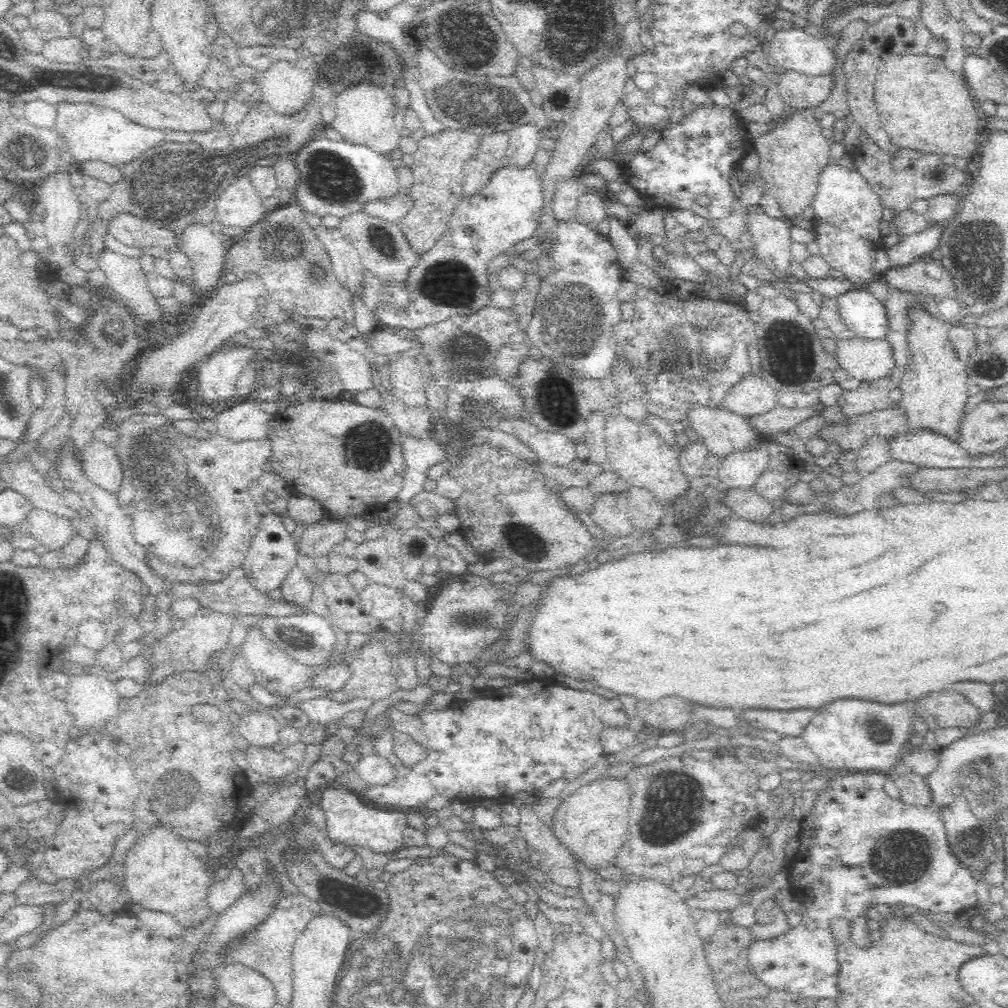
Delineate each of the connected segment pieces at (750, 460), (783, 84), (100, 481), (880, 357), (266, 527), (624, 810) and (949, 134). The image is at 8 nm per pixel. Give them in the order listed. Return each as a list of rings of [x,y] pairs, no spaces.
[[[766,445],[747,453],[729,454],[718,466],[717,479],[734,489],[752,489],[769,464]]]
[[[786,71],[780,75],[775,91],[790,111],[810,110],[826,102],[825,100],[832,94],[836,85],[835,74],[811,77]]]
[[[91,438],[78,452],[82,460],[82,470],[90,482],[114,494],[120,490],[123,476],[116,451]]]
[[[886,339],[838,341],[836,362],[848,371],[850,378],[863,382],[876,382],[890,378],[896,369],[894,349]]]
[[[261,508],[258,530],[250,540],[250,546],[242,564],[253,587],[262,594],[267,594],[268,590],[280,589],[287,576],[296,570],[296,558],[298,558],[297,547],[289,532],[284,529],[281,517],[272,510]]]
[[[599,777],[596,782],[578,788],[571,796],[563,800],[552,818],[552,836],[560,842],[567,853],[575,858],[582,866],[592,870],[598,876],[598,870],[610,866],[614,856],[620,851],[620,846],[624,844],[622,836],[628,828],[628,788],[618,779]]]
[[[901,54],[880,65],[875,98],[882,126],[895,146],[912,148],[939,157],[954,156],[972,160],[979,153],[976,137],[982,113],[964,75],[946,66],[943,57]]]

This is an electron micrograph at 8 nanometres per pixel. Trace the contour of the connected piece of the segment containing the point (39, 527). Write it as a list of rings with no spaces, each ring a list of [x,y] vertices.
[[[34,510],[32,516],[28,518],[28,526],[36,542],[46,546],[48,550],[62,550],[70,540],[70,530],[72,530],[70,522],[56,514]]]

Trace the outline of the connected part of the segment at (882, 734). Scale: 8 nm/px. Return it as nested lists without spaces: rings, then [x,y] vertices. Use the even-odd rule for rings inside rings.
[[[848,698],[848,700],[838,700],[820,710],[813,711],[812,718],[804,726],[800,737],[806,749],[812,751],[828,770],[840,772],[845,770],[872,772],[874,770],[874,772],[890,773],[894,766],[901,764],[901,756],[910,749],[909,738],[914,733],[912,722],[916,714],[913,701],[888,704]]]

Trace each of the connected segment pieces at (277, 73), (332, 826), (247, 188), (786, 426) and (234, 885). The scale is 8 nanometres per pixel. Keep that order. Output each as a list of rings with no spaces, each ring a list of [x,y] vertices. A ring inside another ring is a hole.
[[[276,62],[262,74],[260,99],[279,117],[294,118],[314,100],[317,86],[310,88],[308,76],[288,62]]]
[[[328,787],[324,791],[321,807],[327,818],[327,837],[335,843],[352,841],[355,849],[369,849],[373,853],[389,855],[407,848],[404,843],[404,830],[409,827],[408,818],[402,812],[384,812],[367,806],[359,794],[345,788]]]
[[[237,178],[221,190],[216,200],[218,222],[224,226],[236,226],[242,230],[252,228],[264,216],[260,196],[248,178]]]
[[[820,399],[804,408],[789,409],[777,404],[774,410],[747,420],[750,420],[750,425],[758,430],[760,438],[764,436],[765,439],[770,439],[777,433],[794,431],[796,426],[820,414],[825,407]]]
[[[236,864],[228,866],[228,868],[229,875],[225,880],[215,881],[211,886],[209,901],[215,914],[224,911],[247,890],[247,882],[241,868]]]

